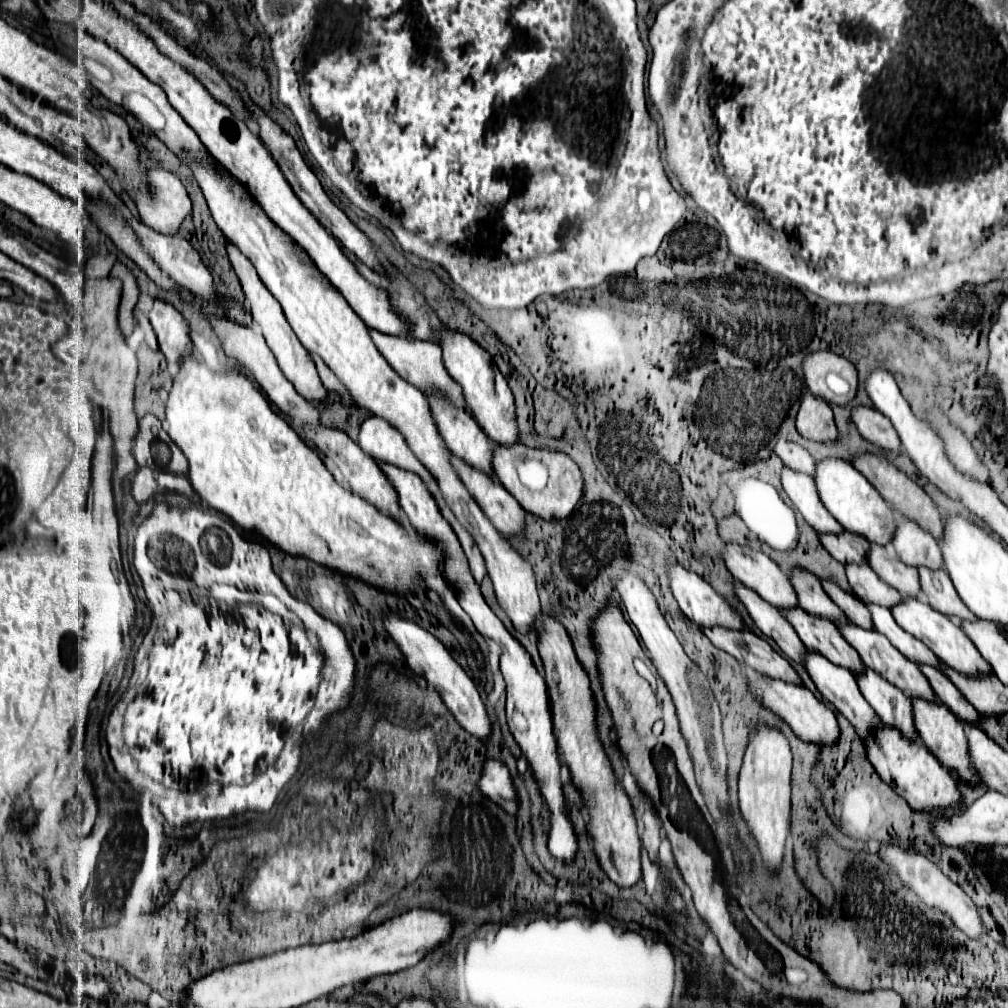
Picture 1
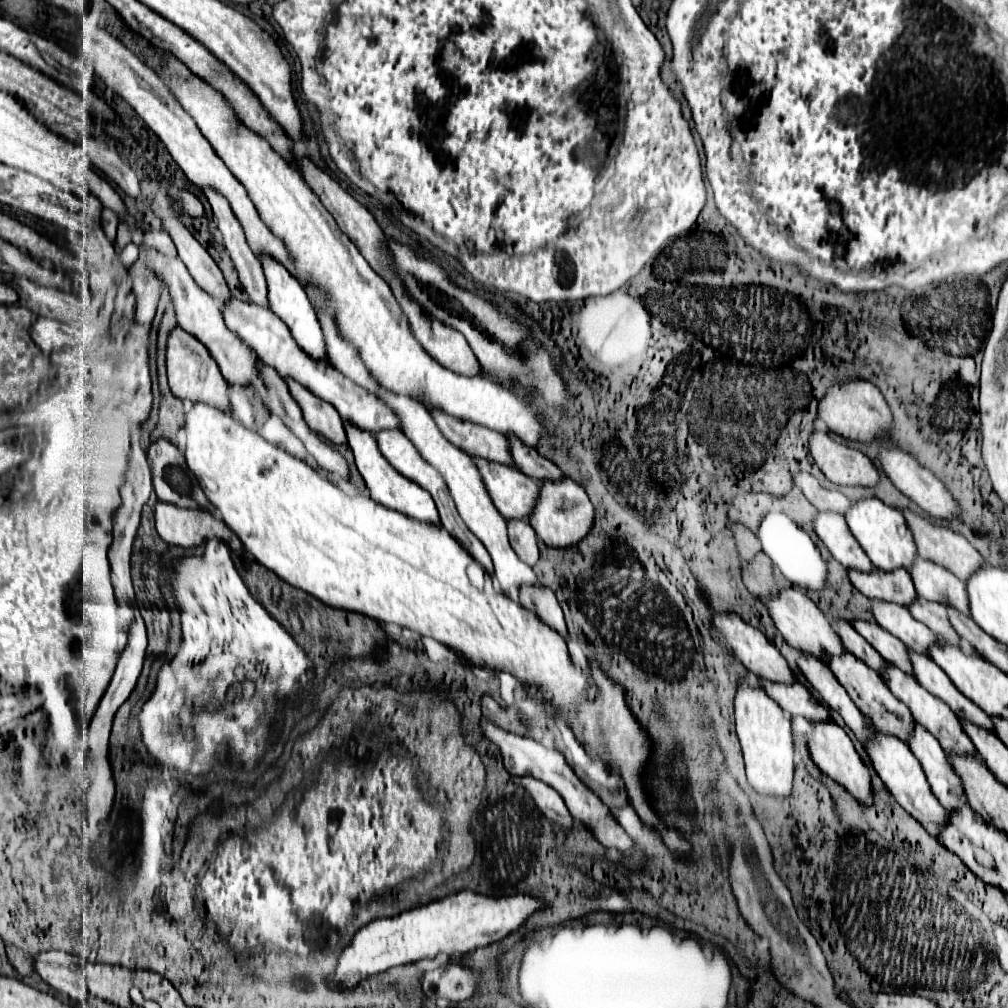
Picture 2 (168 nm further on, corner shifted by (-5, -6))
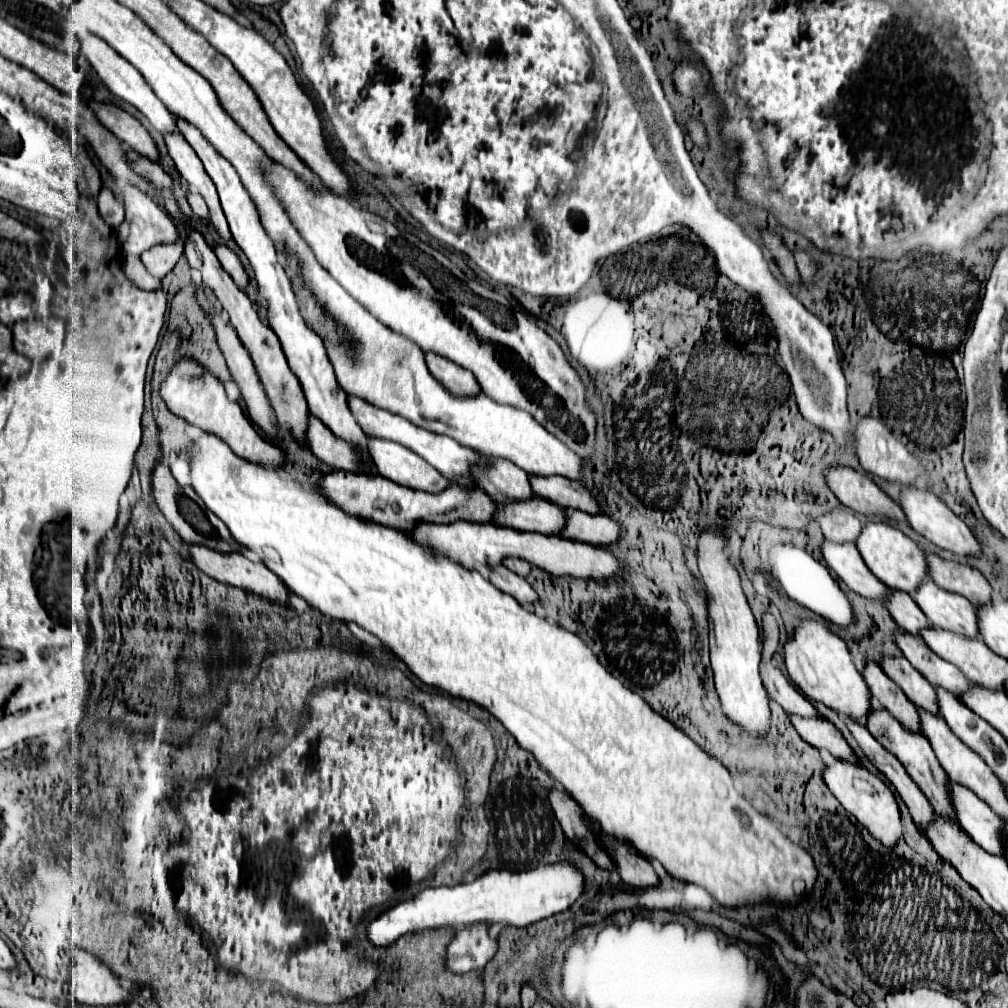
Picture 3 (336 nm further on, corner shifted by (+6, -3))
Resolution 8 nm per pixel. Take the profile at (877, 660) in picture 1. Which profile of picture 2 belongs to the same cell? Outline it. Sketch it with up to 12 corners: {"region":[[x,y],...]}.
{"region":[[894,665],[888,689],[944,751],[976,755],[950,707]]}

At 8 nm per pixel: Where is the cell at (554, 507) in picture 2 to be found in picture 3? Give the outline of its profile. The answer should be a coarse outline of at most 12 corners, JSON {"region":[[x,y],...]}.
{"region":[[579,508],[565,510],[563,538],[613,544],[619,524]]}

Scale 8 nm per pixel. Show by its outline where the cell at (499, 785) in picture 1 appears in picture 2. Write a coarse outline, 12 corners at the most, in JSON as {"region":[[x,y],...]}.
{"region":[[514,777],[538,809],[562,829],[572,827],[564,799],[550,785]]}

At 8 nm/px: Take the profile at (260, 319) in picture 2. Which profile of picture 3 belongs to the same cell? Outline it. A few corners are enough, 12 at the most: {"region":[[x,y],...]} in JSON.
{"region":[[347,396],[367,436],[397,440],[445,478],[473,478],[471,448]]}

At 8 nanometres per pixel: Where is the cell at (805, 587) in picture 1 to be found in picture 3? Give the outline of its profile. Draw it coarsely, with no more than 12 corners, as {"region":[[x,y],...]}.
{"region":[[873,660],[863,674],[871,694],[903,724],[919,730],[915,706]]}

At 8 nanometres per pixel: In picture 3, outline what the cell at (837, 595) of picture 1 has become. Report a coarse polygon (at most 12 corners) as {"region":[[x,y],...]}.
{"region":[[883,656],[881,668],[915,706],[939,714],[931,684],[907,660]]}

